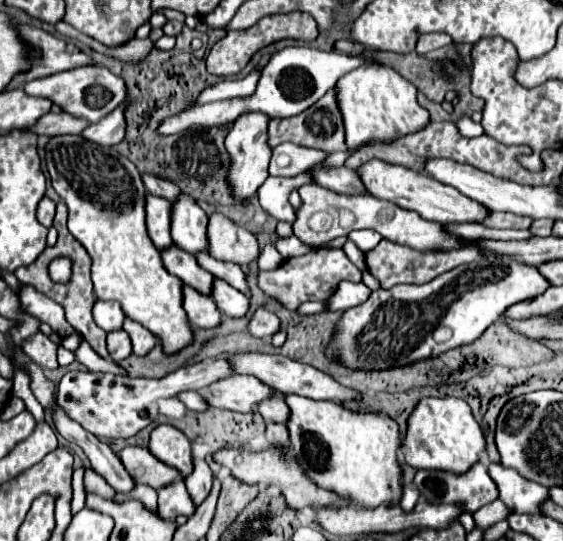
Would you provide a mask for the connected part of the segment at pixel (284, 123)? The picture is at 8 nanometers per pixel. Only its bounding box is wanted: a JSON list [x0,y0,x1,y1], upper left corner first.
[268,87,348,155]

